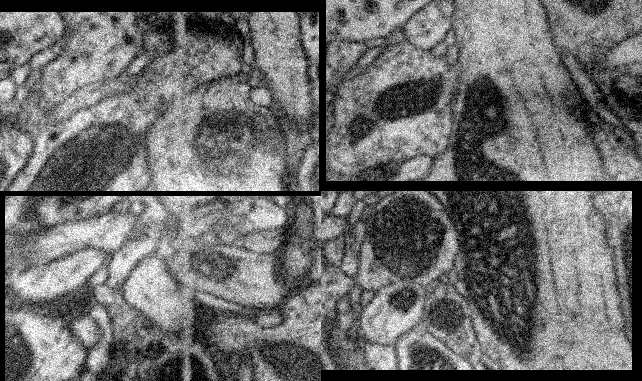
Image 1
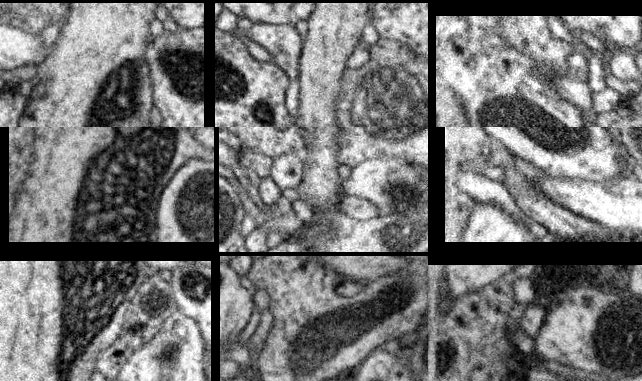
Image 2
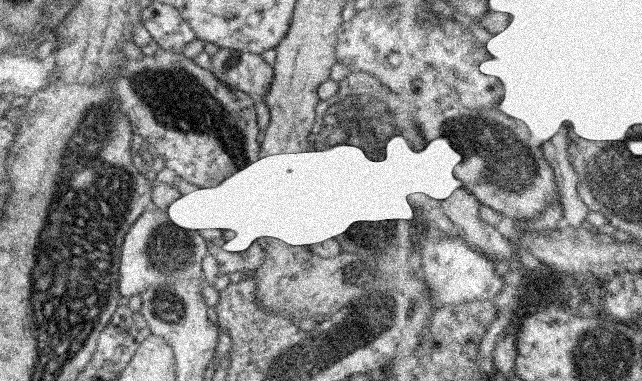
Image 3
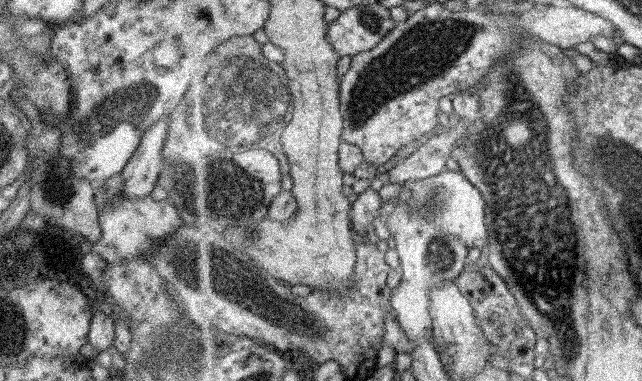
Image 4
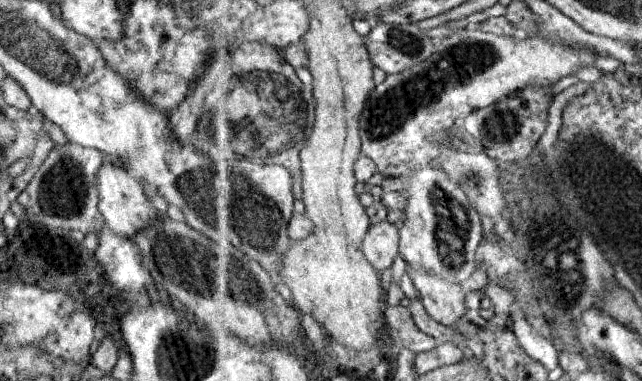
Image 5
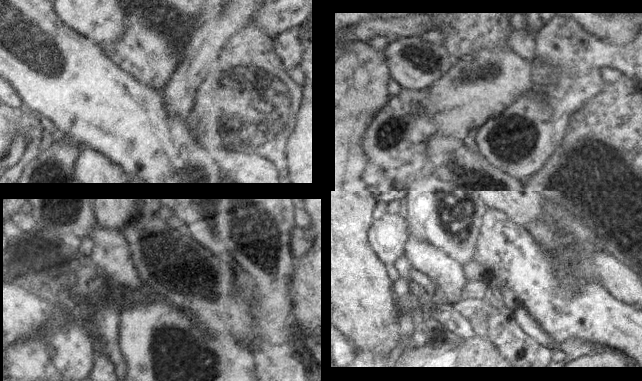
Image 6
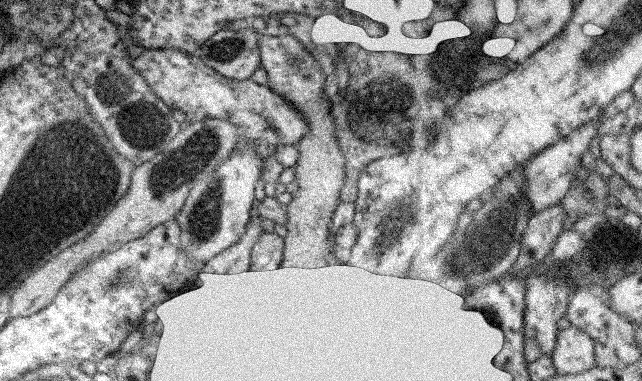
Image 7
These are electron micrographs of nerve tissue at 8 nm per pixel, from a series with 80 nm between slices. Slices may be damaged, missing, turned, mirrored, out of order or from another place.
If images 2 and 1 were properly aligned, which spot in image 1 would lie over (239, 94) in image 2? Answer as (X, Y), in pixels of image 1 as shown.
(383, 112)

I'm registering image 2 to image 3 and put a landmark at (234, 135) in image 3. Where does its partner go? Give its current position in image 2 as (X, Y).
(264, 106)

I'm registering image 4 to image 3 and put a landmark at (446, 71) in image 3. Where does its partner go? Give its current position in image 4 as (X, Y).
(153, 36)

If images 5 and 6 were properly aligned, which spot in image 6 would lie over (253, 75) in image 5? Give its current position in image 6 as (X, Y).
(243, 67)

